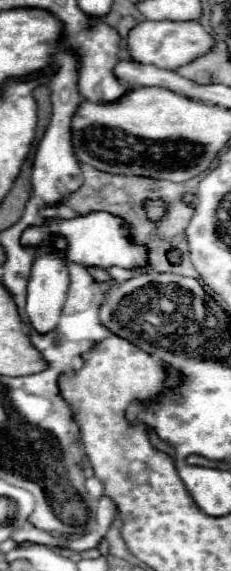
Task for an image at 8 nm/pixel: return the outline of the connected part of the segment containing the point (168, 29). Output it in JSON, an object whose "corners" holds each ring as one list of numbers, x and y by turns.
{"corners":[[142,21,128,33,128,49,134,61,160,69,178,69,214,49,214,37,198,21]]}

